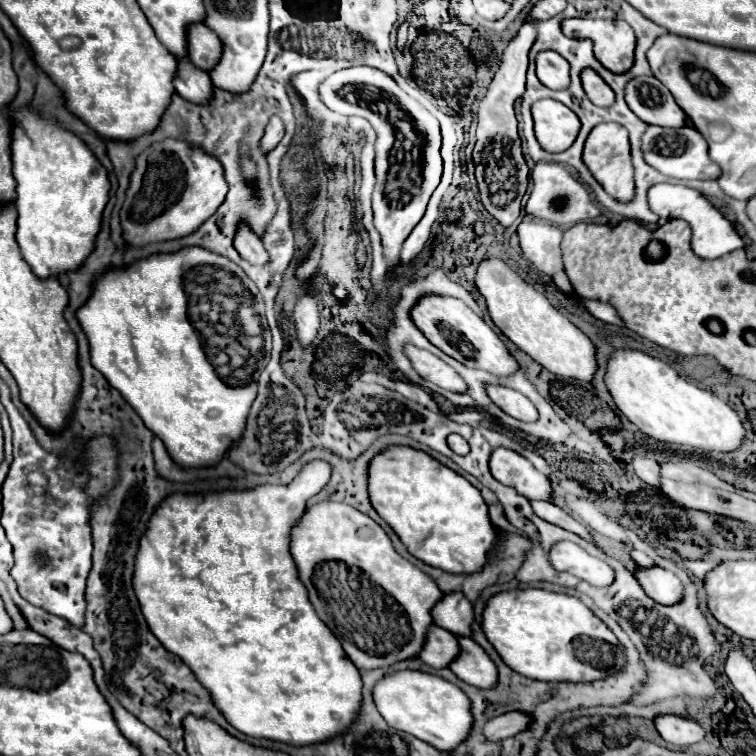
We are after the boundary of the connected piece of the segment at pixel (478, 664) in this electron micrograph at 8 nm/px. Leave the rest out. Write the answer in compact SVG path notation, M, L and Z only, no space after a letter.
M460 639L460 647L462 655L450 667L456 677L478 689L494 689L498 683L498 671L494 661L472 639Z

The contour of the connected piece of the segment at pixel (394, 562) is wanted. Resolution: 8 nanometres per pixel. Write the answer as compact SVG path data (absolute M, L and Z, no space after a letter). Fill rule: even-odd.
M322 501L306 509L296 525L290 553L316 615L330 627L358 669L392 667L418 657L426 631L434 625L432 609L444 593L432 577L396 555L390 537L376 521L350 505ZM324 563L330 565L316 589L316 567Z

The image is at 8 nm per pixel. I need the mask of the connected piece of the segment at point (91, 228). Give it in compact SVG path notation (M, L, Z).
M12 109L12 117L14 117L14 133L12 133L12 163L14 163L14 179L16 179L16 211L18 211L18 233L16 233L16 241L22 249L22 257L24 261L30 265L32 273L38 279L50 279L50 277L60 277L62 273L68 271L78 271L82 267L82 263L86 263L86 259L90 257L90 253L96 247L96 235L100 231L100 219L102 219L102 211L108 203L108 191L110 191L110 183L108 183L108 175L106 169L96 161L96 157L92 155L92 151L84 145L84 141L80 141L76 135L72 135L70 131L64 131L60 127L56 127L52 121L44 121L36 111L16 111Z

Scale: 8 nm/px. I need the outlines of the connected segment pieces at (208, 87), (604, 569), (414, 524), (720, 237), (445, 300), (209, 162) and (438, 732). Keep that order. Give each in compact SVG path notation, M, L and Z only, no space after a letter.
M184 59L184 63L178 65L178 77L174 87L178 95L196 105L208 105L214 99L214 87L210 75L206 71L196 71L190 59Z
M564 541L552 547L550 561L558 571L566 571L594 587L610 587L614 583L614 569L604 559L586 553L576 543Z
M394 445L378 453L370 463L368 491L372 507L396 531L396 535L400 535L400 541L408 547L408 553L430 567L442 569L452 575L480 573L488 563L488 553L492 553L494 547L500 543L500 533L490 521L488 505L484 503L480 491L470 485L462 475L444 467L424 451Z
M658 183L648 191L650 209L662 217L662 221L668 219L684 219L692 223L691 248L698 257L704 259L716 259L724 253L730 253L738 247L744 247L742 239L738 237L734 225L722 217L718 209L712 207L712 203L701 193L689 187L678 187L669 183Z
M424 297L420 303L412 309L412 321L416 327L428 337L430 343L434 343L440 351L450 355L452 359L464 363L466 367L484 369L496 377L510 377L514 375L520 365L504 345L504 341L498 337L496 331L492 331L464 301L452 299L452 297Z
M166 139L164 143L146 149L136 159L136 169L130 177L130 189L126 191L126 201L120 209L124 241L132 247L146 247L152 241L172 241L192 235L208 217L212 217L212 213L216 213L226 191L228 185L218 159L200 149L188 147L184 141Z
M420 671L392 673L376 683L374 703L390 727L416 735L418 739L434 745L438 751L454 751L462 741L470 737L474 729L472 703L468 695L460 687L436 675Z

